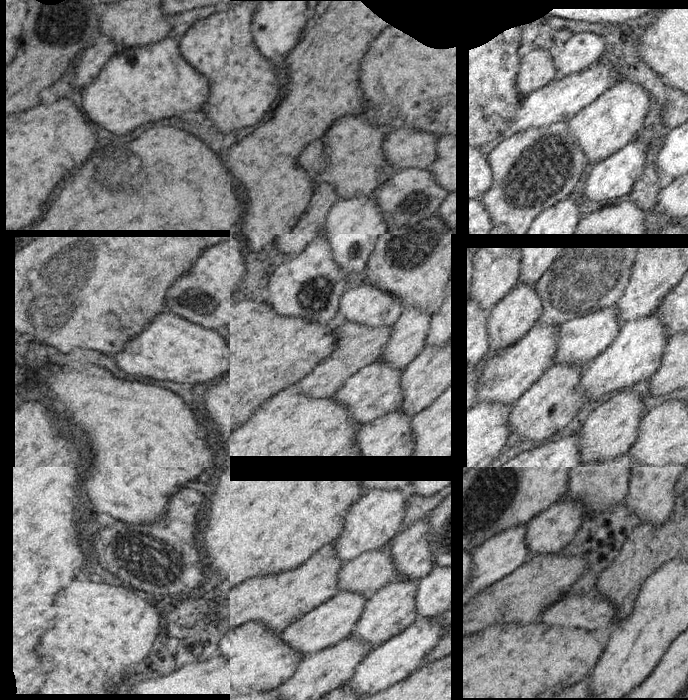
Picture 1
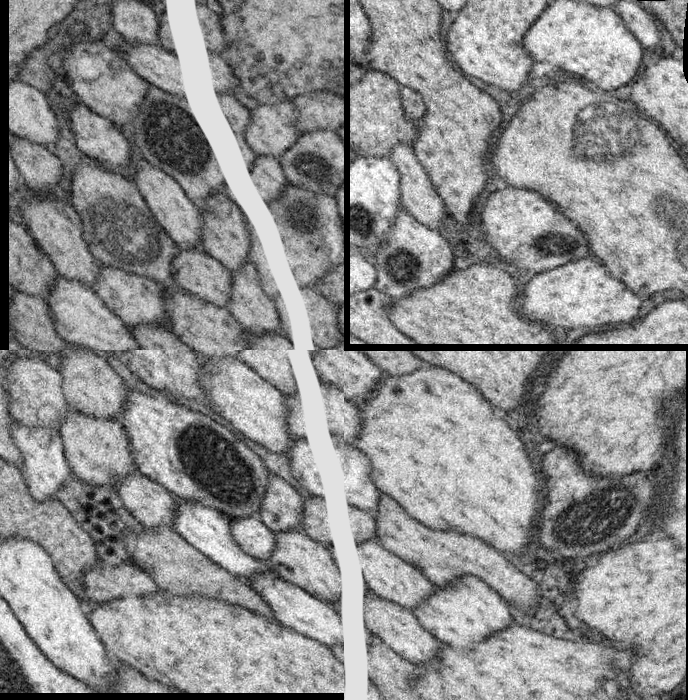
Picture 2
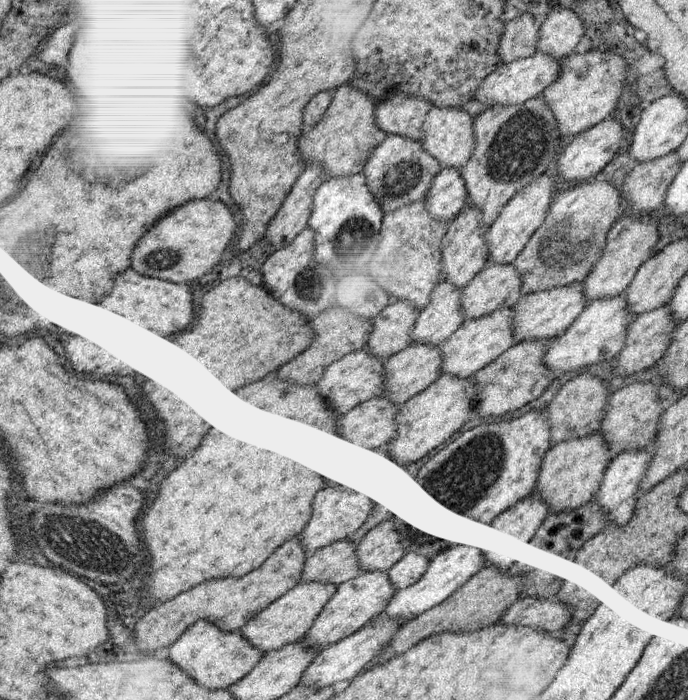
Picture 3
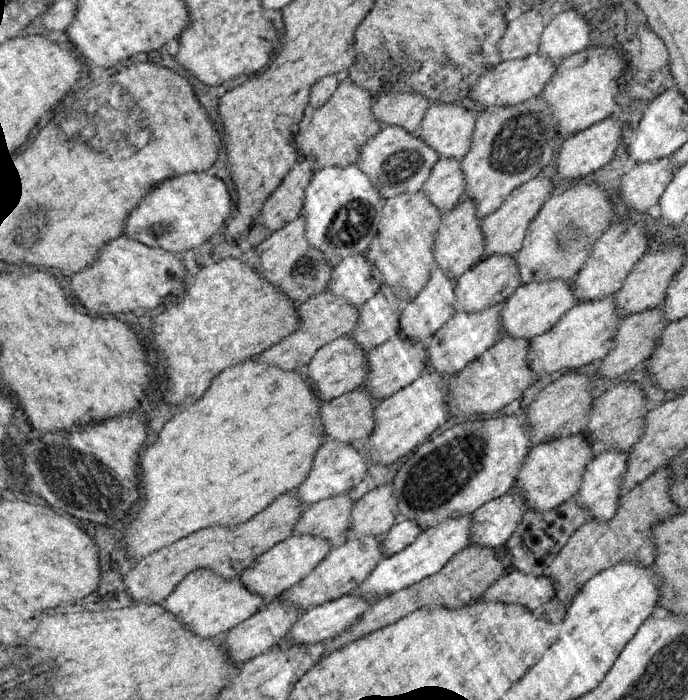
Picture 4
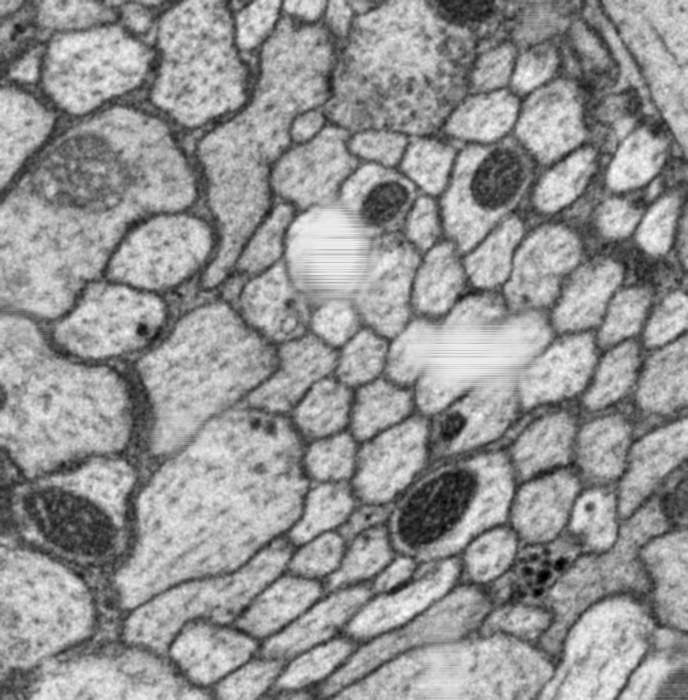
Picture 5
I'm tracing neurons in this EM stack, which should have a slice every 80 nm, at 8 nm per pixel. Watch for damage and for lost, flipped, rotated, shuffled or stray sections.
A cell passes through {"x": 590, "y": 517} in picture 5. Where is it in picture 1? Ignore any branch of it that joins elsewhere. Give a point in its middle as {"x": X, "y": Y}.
{"x": 652, "y": 493}

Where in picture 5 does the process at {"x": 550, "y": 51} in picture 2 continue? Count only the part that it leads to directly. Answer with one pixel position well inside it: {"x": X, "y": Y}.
{"x": 81, "y": 70}

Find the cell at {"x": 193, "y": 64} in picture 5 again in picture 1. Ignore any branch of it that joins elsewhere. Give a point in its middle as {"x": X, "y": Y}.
{"x": 239, "y": 86}

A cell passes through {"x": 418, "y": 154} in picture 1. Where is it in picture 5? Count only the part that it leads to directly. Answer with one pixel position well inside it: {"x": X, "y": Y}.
{"x": 387, "y": 148}

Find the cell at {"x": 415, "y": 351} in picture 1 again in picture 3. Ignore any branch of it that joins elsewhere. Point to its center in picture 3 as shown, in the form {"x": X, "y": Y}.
{"x": 393, "y": 328}

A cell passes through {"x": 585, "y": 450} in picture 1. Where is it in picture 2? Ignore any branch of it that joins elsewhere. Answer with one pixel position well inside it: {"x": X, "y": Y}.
{"x": 90, "y": 387}

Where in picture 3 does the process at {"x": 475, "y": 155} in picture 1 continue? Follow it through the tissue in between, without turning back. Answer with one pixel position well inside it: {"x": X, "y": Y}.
{"x": 449, "y": 135}

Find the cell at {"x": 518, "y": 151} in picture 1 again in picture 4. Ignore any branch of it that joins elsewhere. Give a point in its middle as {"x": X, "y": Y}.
{"x": 512, "y": 144}

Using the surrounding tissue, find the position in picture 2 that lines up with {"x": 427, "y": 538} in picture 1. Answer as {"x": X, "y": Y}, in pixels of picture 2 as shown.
{"x": 255, "y": 482}

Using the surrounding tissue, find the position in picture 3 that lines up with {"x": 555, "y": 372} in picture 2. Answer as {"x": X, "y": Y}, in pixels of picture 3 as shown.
{"x": 147, "y": 411}

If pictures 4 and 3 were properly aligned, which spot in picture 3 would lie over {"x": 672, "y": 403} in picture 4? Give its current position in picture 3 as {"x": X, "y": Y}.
{"x": 675, "y": 411}

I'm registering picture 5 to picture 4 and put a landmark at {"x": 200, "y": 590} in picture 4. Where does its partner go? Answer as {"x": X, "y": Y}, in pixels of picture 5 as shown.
{"x": 206, "y": 630}

